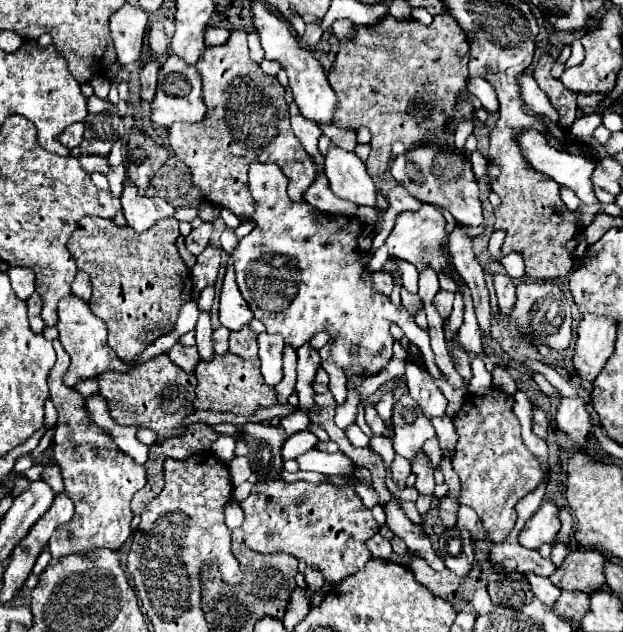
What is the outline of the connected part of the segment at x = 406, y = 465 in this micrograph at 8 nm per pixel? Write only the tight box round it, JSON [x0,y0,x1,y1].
[391,455,411,489]

